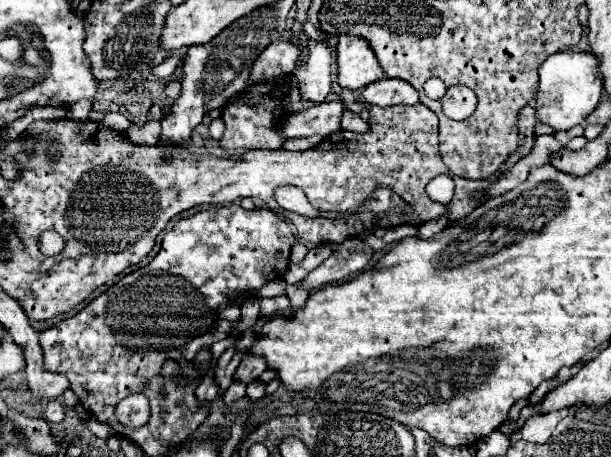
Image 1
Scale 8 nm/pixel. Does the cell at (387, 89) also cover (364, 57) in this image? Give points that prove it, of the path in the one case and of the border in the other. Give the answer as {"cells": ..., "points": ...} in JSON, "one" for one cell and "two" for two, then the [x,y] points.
{"cells":"two","points":[[357,93],[357,91],[364,89],[366,86],[372,84],[372,82],[377,82],[378,80],[383,80],[386,78]]}

